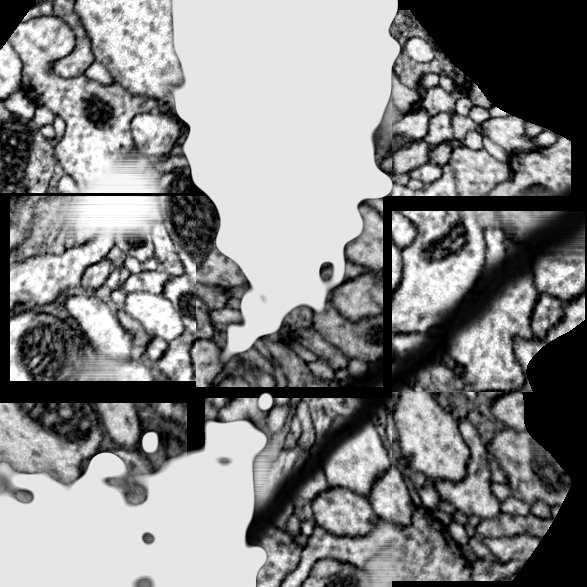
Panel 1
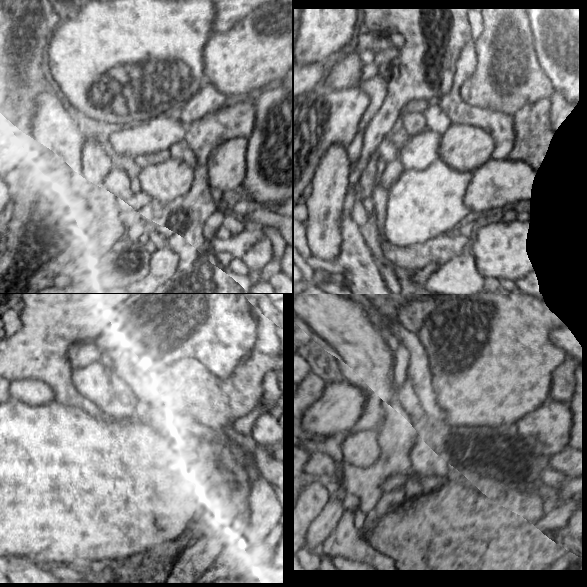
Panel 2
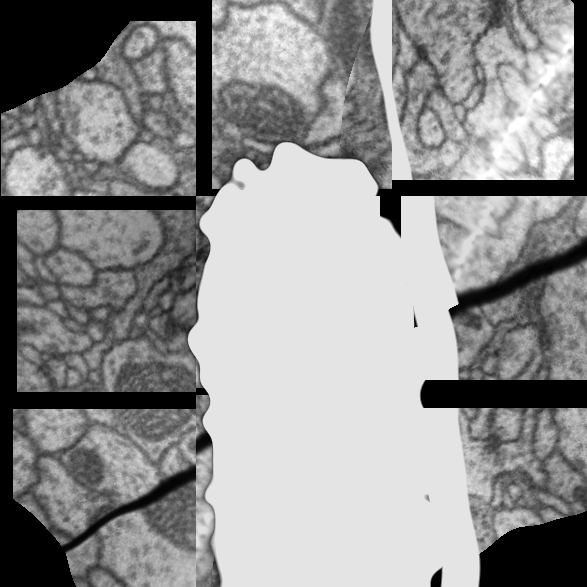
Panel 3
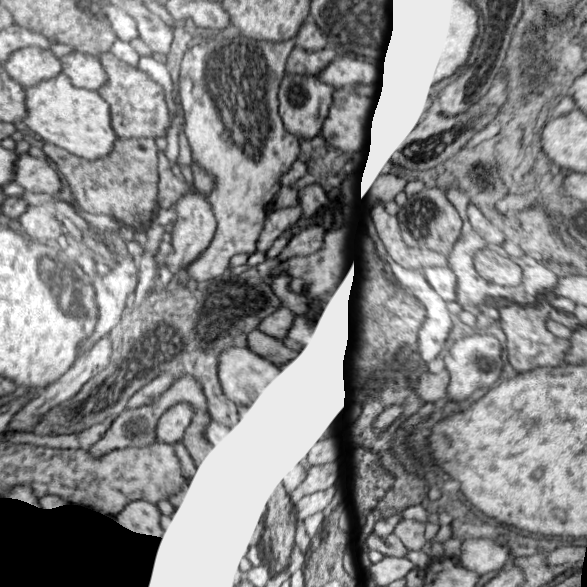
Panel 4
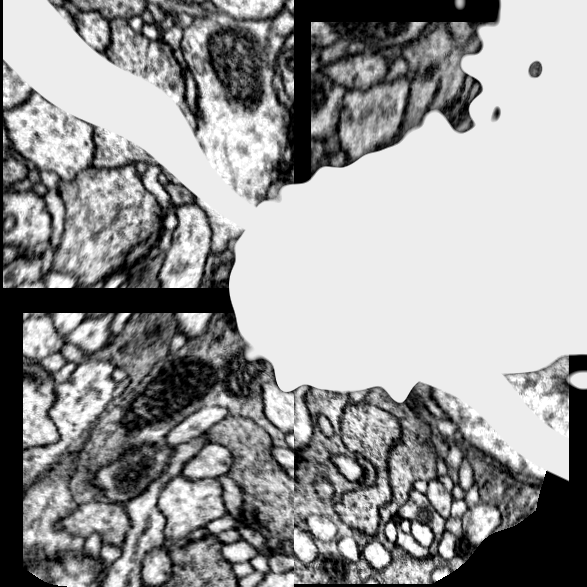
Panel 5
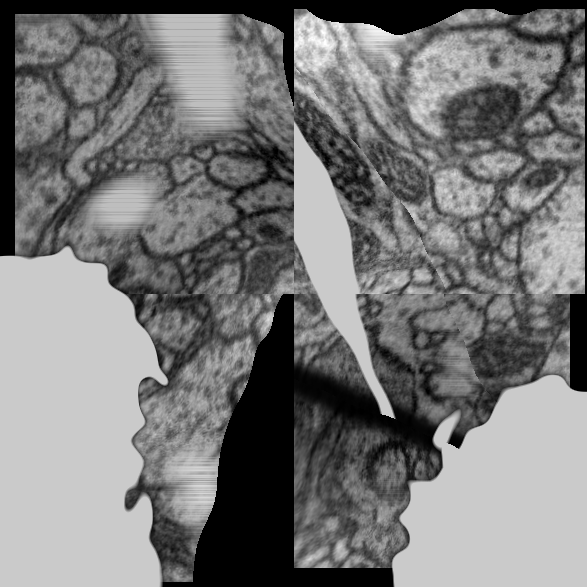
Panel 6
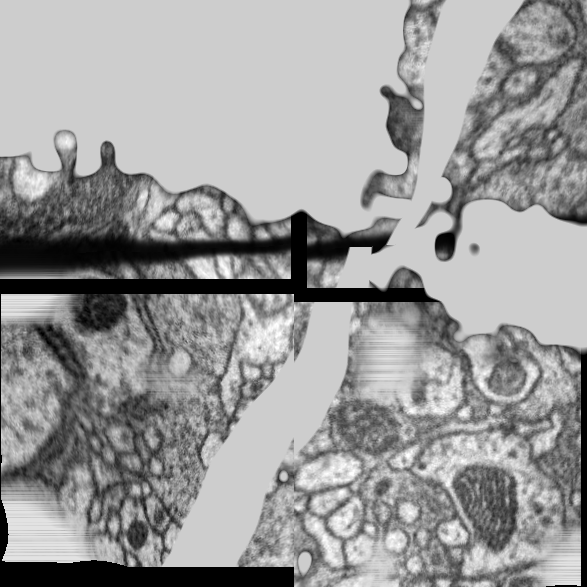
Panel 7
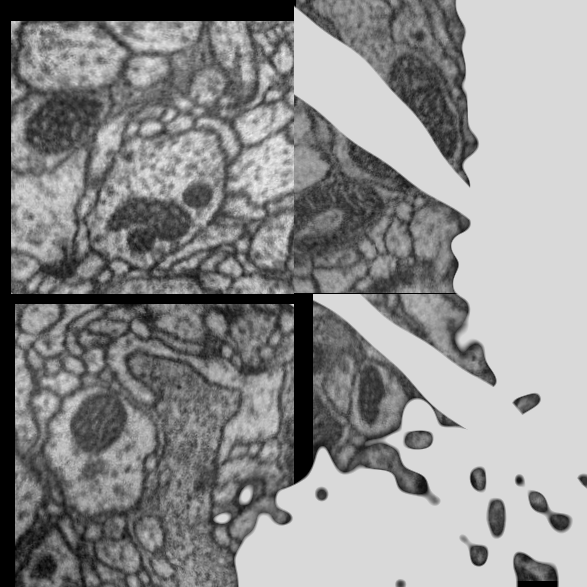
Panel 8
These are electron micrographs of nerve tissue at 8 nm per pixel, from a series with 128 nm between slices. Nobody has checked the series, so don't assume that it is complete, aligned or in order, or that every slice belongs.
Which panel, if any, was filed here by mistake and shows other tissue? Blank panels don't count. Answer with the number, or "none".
none

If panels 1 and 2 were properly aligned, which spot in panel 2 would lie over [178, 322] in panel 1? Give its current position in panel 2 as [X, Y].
[184, 190]

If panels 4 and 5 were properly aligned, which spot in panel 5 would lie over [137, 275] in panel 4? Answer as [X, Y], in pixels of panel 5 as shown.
[139, 331]

